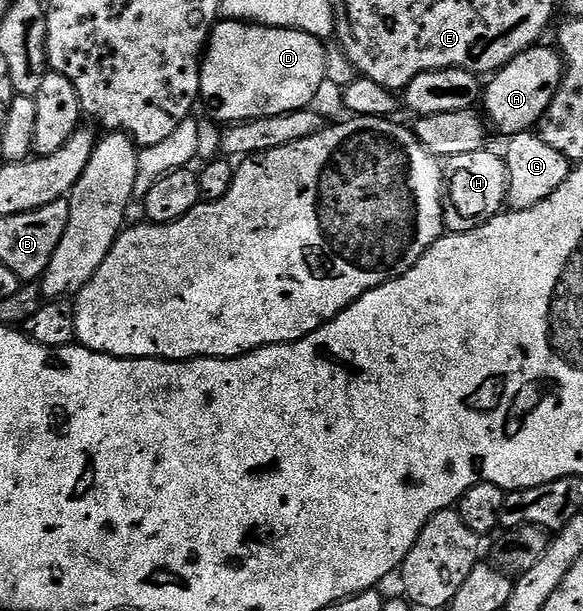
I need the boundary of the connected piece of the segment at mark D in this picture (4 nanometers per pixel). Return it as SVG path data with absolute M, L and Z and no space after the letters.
M228 19L218 20L213 27L213 34L209 36L209 44L205 47L205 56L201 59L201 95L203 105L209 108L209 113L220 123L236 123L239 121L250 121L260 117L282 117L284 113L297 113L300 109L308 109L314 103L317 92L321 85L326 84L325 78L325 44L326 42L315 35L307 35L298 29L276 29L270 25L255 25L248 21L231 21Z

